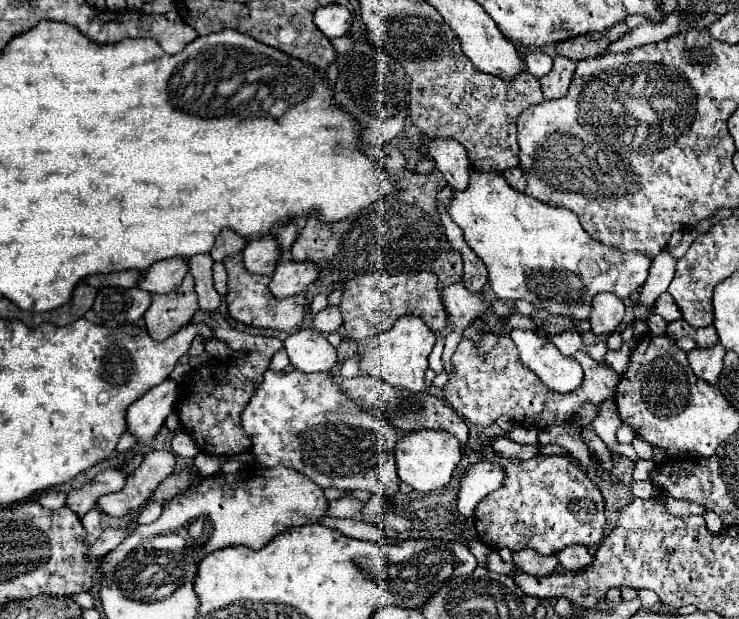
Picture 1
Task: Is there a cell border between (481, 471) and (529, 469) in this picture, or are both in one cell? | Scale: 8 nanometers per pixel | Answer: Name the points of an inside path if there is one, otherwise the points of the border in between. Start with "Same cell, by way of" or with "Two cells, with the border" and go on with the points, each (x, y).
Two cells, with the border (472, 519), (478, 502), (494, 492), (494, 490), (498, 490), (506, 477), (502, 466), (480, 458)

